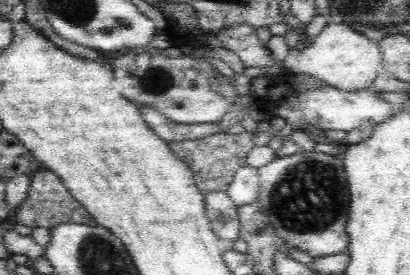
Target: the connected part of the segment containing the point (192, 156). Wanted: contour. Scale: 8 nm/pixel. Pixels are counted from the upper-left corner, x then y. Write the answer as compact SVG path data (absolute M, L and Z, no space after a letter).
M224 131L201 139L173 142L169 147L181 161L187 164L199 191L205 196L211 191L226 191L236 171L247 165L246 157L255 146L253 138L253 132L225 135Z

